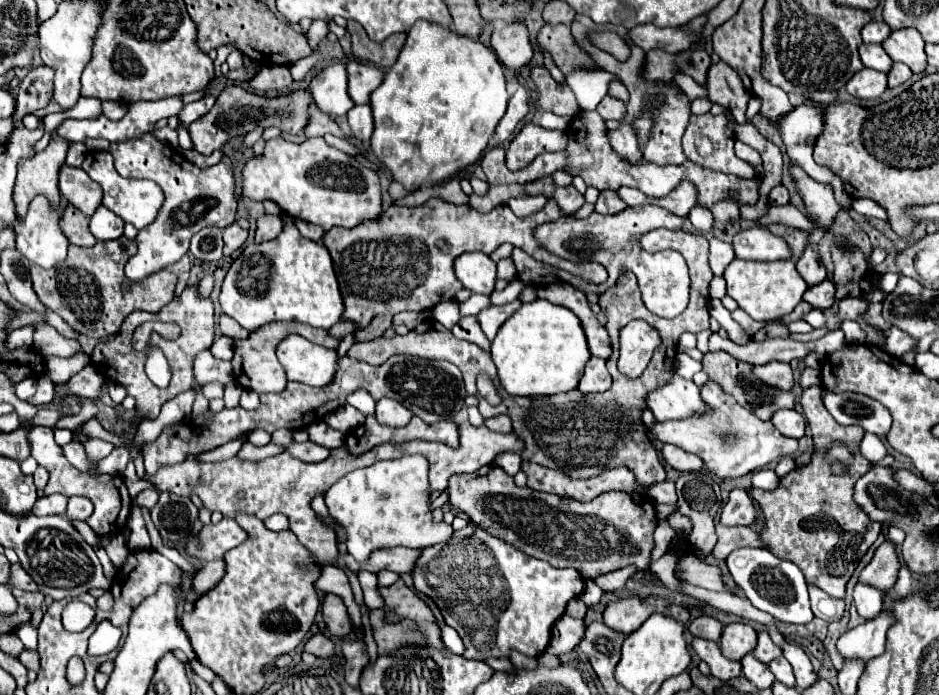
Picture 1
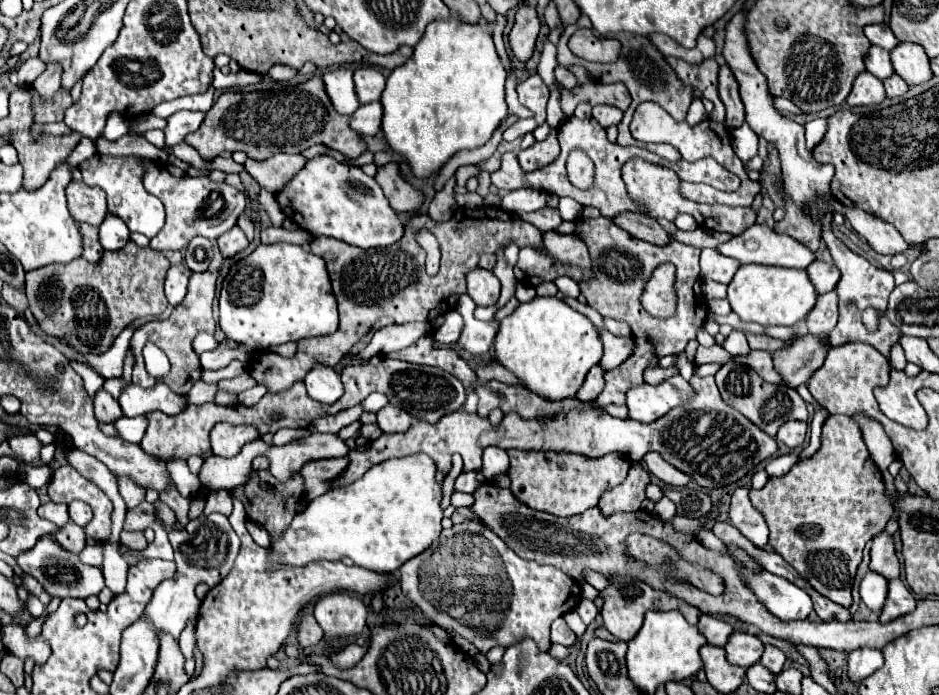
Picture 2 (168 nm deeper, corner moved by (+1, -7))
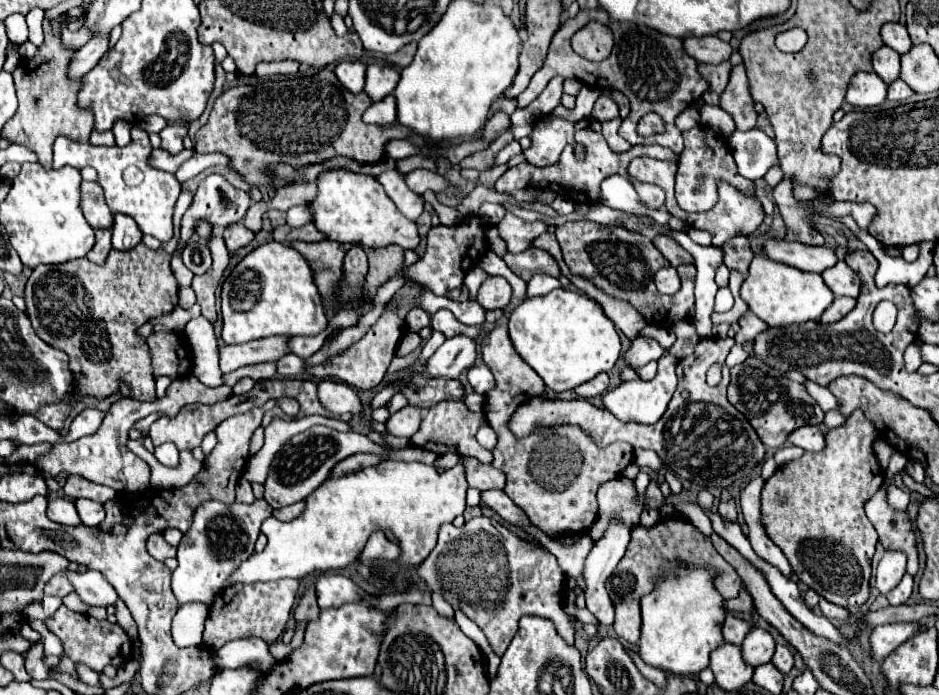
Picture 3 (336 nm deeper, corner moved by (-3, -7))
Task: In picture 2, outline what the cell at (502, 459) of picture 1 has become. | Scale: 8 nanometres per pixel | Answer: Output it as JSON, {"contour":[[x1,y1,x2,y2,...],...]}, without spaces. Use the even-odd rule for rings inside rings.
{"contour":[[499,446,485,448,481,472,483,472,483,476,487,480,491,480,497,474,505,474,507,468,509,468,509,456,507,456,507,452,503,448,499,448]]}

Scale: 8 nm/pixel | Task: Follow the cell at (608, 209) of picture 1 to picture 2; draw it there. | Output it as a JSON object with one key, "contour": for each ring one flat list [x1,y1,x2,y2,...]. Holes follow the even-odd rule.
{"contour":[[623,212,621,216,613,218,613,222,617,226,621,226,623,230,627,230,631,236,645,240,649,244,655,246,663,246,669,240,669,234,657,224,655,218,651,216,641,216,641,214,631,214,631,212]]}

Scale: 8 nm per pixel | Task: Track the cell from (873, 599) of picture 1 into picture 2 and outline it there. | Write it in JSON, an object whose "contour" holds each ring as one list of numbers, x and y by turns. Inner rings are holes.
{"contour":[[867,572,865,578,861,580,861,600,865,602,867,608,871,610,881,610,887,598,887,584,889,580,879,574,879,572]]}

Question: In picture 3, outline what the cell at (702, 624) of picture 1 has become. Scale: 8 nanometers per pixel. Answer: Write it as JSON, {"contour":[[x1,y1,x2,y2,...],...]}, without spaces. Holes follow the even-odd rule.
{"contour":[[727,614,725,622,721,624,721,634,723,634,723,640,725,640,725,642,739,646,739,644,743,642,745,634,749,632,749,628,751,628,749,622,745,622,745,620,737,618,737,616]]}

